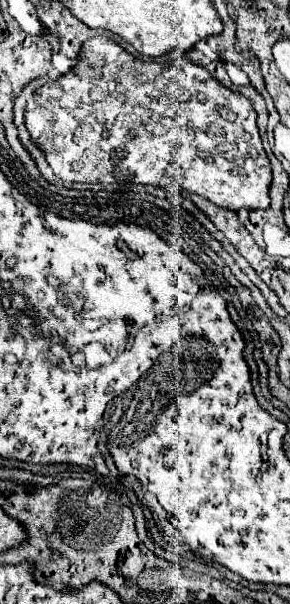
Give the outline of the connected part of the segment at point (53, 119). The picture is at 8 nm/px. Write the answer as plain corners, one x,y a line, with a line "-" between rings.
94,37
88,39
82,45
82,55
78,57
78,65
72,67
66,75
60,79
42,85
28,101
26,105
26,127
32,135
32,139
38,143
38,147
44,151
48,165
60,177
62,181
76,181
76,183
142,183
142,185
158,185
158,187
168,187
168,185
182,185
190,193
196,193
200,197
210,199
218,207
226,207
232,211
240,209
268,209
270,197
268,189
272,183
272,167
268,161
268,155
262,147
258,127
256,127
256,111
252,109
252,103
236,93
218,83
204,67
194,65
188,59
176,59
168,63
158,63
158,61
140,61
126,53
118,43
114,43
108,37

